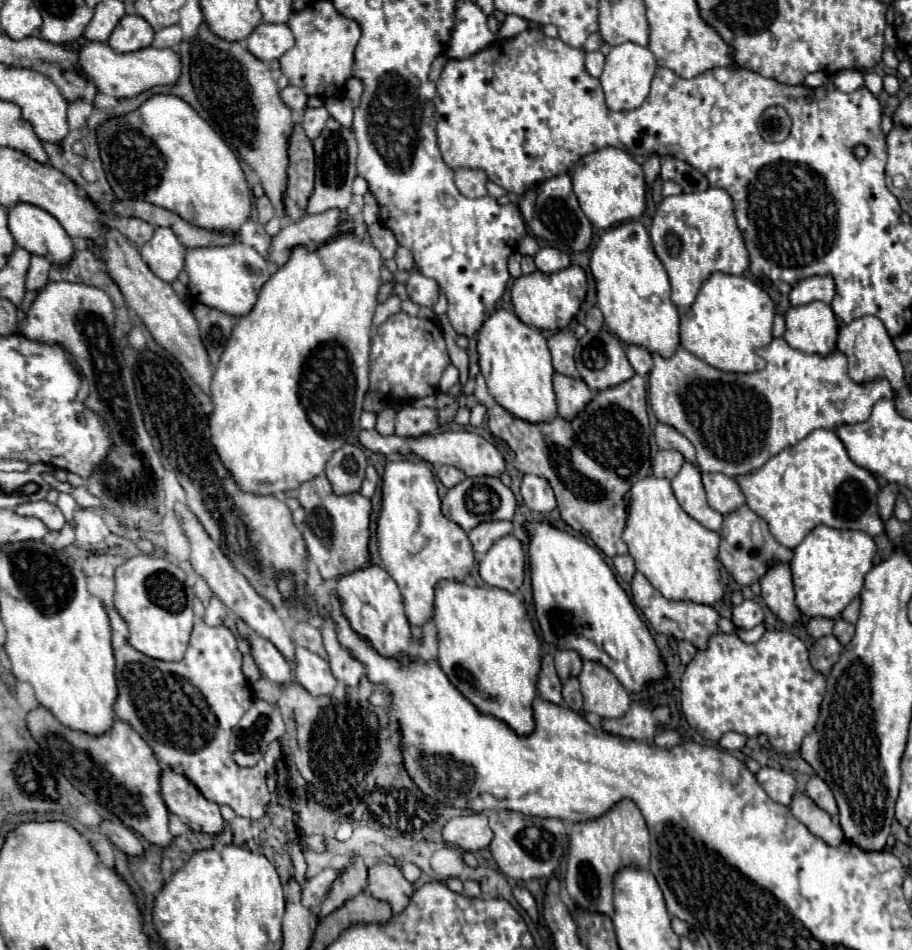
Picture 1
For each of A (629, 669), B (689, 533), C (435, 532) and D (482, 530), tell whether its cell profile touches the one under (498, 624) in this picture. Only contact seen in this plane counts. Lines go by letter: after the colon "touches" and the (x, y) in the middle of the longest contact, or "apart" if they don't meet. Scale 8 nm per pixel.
A: touches (537, 632)
B: apart
C: touches (434, 588)
D: apart

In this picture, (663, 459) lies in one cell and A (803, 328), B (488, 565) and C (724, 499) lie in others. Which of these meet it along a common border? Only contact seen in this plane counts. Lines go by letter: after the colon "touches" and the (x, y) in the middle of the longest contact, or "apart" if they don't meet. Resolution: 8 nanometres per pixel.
A: apart
B: apart
C: apart

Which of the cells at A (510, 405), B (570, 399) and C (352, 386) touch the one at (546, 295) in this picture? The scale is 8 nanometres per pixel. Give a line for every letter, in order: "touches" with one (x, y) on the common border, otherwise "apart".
A: touches (524, 322)
B: apart
C: apart

